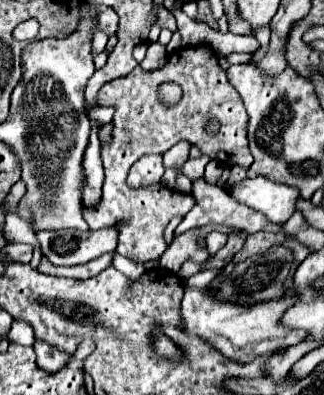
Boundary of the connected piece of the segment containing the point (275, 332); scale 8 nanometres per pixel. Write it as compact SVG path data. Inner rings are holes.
M186 289L184 297L182 297L180 319L182 319L182 329L186 331L186 335L198 335L206 345L216 347L216 351L220 355L224 355L228 361L246 365L258 357L264 357L266 353L272 353L280 347L296 345L302 341L302 331L286 331L278 323L282 313L290 305L292 303L286 295L276 301L242 307L242 305L234 305L234 303L216 301L204 289Z

